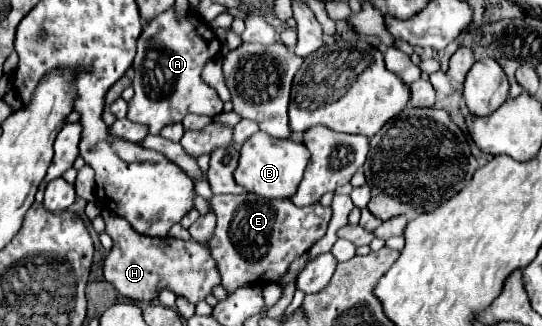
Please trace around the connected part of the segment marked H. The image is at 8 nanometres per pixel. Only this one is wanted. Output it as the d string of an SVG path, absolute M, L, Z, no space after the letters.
M108 209L104 211L104 221L106 233L114 239L110 257L106 257L104 261L104 279L112 283L114 289L126 299L134 303L152 303L154 299L158 299L158 293L162 289L170 289L176 295L186 297L190 303L198 303L206 299L206 295L210 295L212 289L220 283L218 267L210 253L206 253L204 245L172 237L140 235L124 217Z

